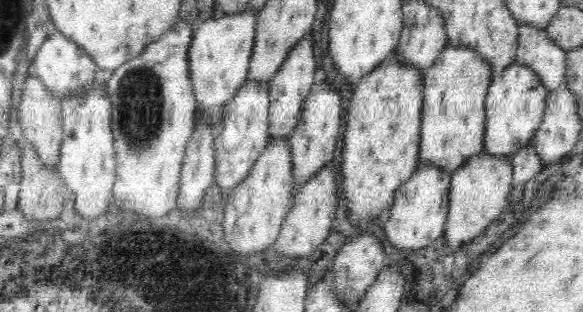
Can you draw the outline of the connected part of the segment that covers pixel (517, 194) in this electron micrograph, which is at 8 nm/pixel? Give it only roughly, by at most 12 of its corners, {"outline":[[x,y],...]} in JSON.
{"outline":[[533,143],[510,155],[511,207],[522,200],[524,185],[543,170]]}

